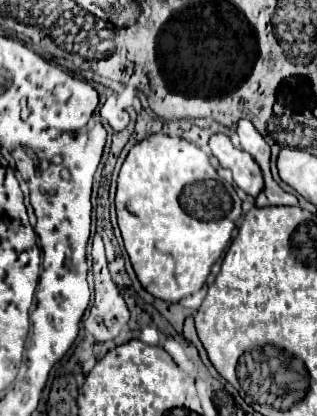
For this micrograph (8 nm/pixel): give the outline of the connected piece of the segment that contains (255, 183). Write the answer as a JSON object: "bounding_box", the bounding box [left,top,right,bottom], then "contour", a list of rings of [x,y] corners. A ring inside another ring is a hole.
{"bounding_box":[210,132,264,196],"contour":[[[222,132],[210,138],[210,150],[218,158],[222,168],[232,170],[238,188],[242,188],[250,196],[258,196],[258,192],[264,188],[264,180],[260,166],[248,152],[234,148],[230,138]]]}

